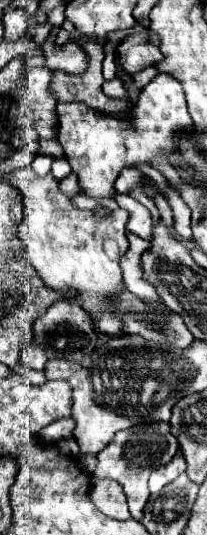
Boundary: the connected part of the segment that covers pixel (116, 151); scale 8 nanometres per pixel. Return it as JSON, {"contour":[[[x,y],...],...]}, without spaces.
{"contour":[[[159,73],[139,95],[133,107],[133,117],[127,121],[93,111],[85,103],[57,105],[59,129],[57,139],[73,171],[79,177],[79,185],[91,197],[113,197],[113,183],[123,167],[147,163],[151,157],[169,157],[175,151],[177,131],[191,129],[189,111],[185,105],[185,95],[181,93],[181,83],[165,73]]]}

